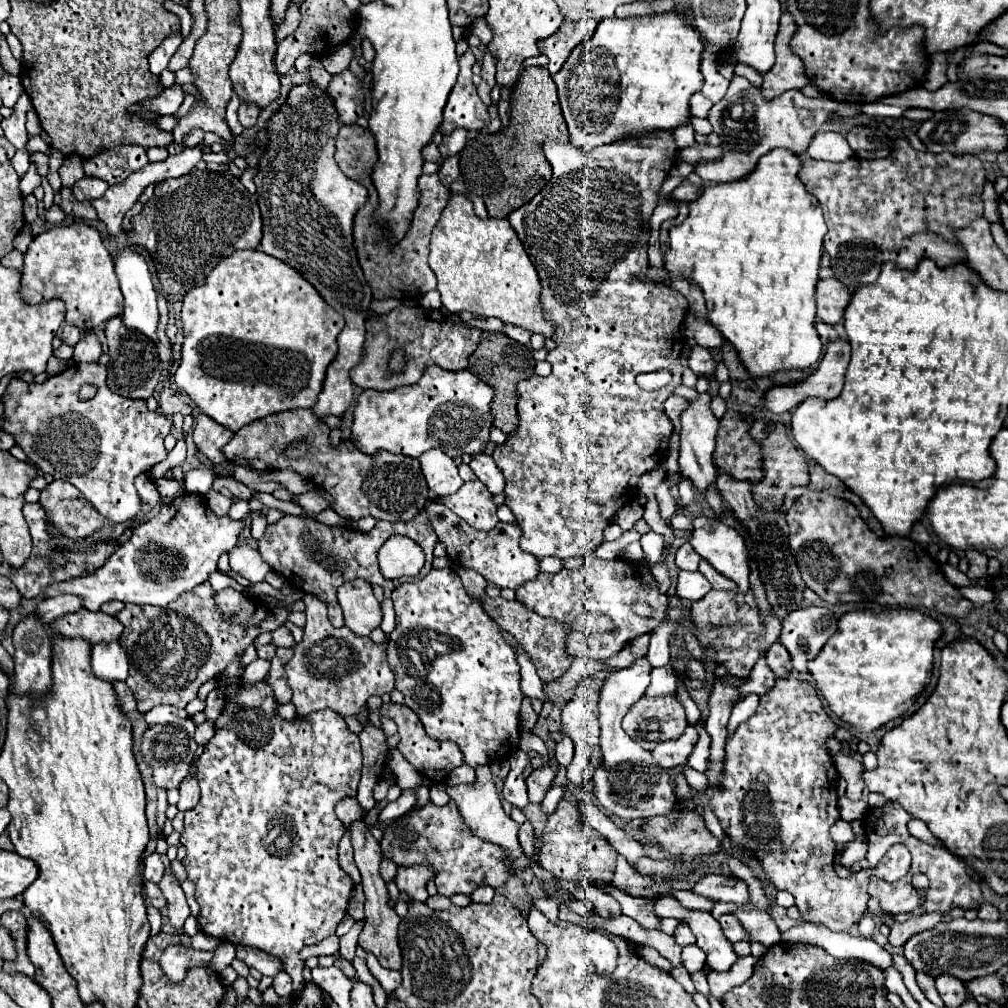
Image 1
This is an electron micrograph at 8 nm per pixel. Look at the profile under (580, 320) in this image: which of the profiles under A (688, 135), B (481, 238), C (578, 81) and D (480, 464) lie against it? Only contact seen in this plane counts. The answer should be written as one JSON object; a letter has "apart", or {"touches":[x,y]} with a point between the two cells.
{"A":{"touches":[674,141]},"B":{"touches":[537,274]},"C":{"touches":[618,141]},"D":{"touches":[500,471]}}

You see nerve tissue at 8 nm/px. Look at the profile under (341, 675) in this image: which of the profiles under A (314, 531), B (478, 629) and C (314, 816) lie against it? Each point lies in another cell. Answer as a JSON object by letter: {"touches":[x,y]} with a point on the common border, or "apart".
{"A":{"touches":[326,609]},"B":{"touches":[389,665]},"C":{"touches":[322,709]}}

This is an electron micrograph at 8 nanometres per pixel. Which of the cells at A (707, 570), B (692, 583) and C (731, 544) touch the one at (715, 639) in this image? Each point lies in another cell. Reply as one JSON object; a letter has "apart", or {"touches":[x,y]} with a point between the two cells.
{"A":{"touches":[723,589]},"B":{"touches":[700,598]},"C":{"touches":[742,591]}}

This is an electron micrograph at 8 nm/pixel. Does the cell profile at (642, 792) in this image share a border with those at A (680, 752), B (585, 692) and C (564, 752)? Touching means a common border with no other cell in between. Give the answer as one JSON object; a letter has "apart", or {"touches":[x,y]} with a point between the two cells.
{"A":{"touches":[658,763]},"B":{"touches":[599,730]},"C":"apart"}

